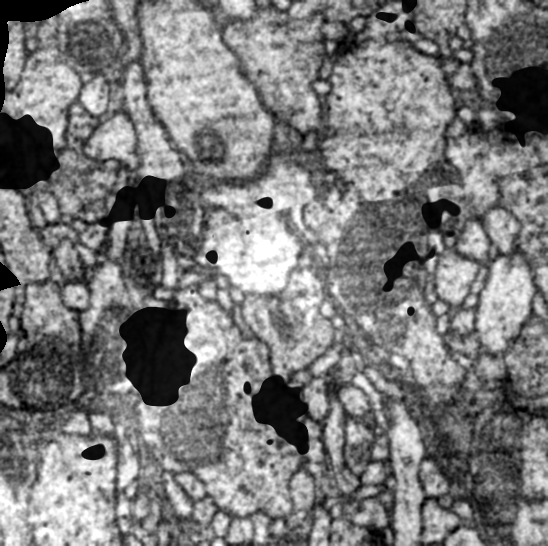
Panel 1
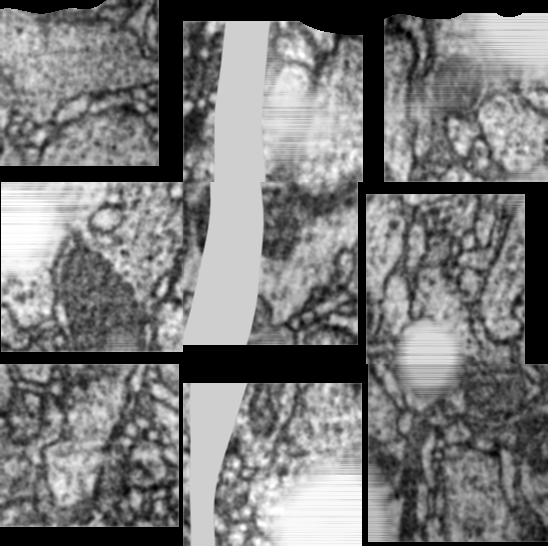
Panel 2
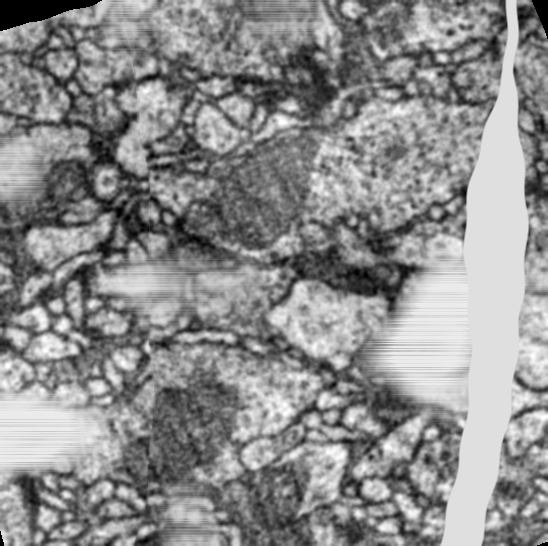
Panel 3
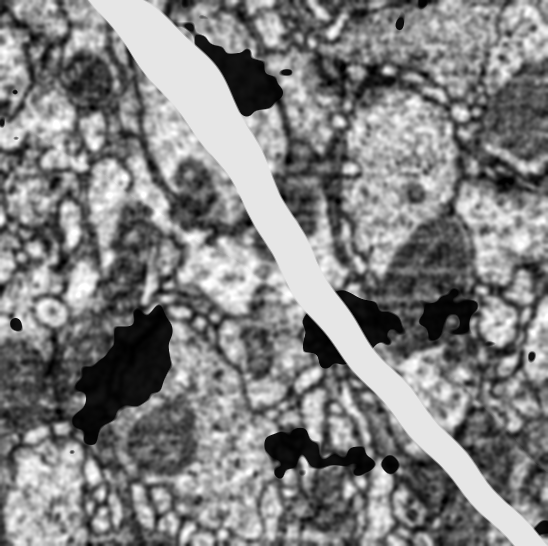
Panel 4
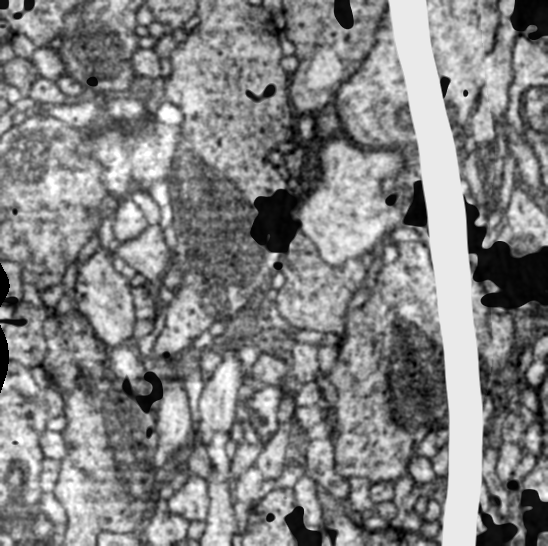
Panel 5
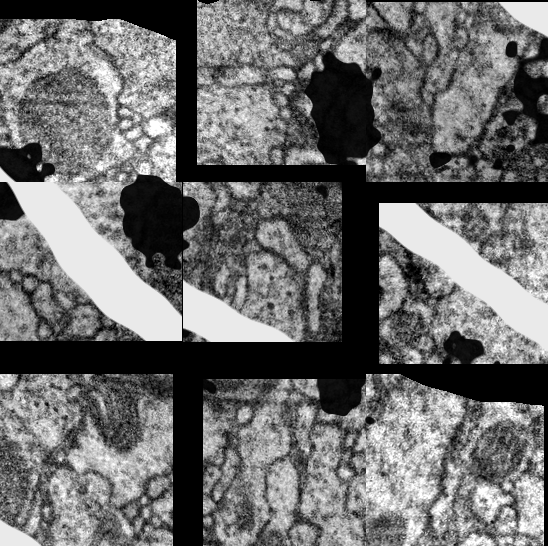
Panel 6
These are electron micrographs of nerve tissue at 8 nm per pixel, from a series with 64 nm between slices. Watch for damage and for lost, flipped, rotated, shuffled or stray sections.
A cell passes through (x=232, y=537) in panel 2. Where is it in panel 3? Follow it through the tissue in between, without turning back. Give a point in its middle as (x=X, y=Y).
(x=116, y=378)

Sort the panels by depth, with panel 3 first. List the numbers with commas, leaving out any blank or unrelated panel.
3, 5, 1, 4, 2, 6

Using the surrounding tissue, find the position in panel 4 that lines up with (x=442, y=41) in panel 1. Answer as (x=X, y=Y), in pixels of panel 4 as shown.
(x=462, y=91)

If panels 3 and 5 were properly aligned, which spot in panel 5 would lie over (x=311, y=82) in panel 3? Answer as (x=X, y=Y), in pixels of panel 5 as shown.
(x=131, y=138)

